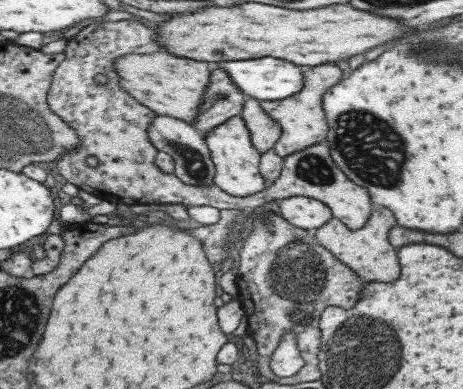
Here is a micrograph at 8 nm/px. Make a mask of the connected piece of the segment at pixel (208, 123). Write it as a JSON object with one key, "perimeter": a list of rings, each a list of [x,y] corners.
{"perimeter":[[[218,68],[213,71],[209,90],[206,92],[205,101],[202,102],[200,118],[192,125],[210,132],[210,128],[212,130],[212,127],[216,128],[230,118],[240,115],[249,98],[234,83],[228,71]]]}

